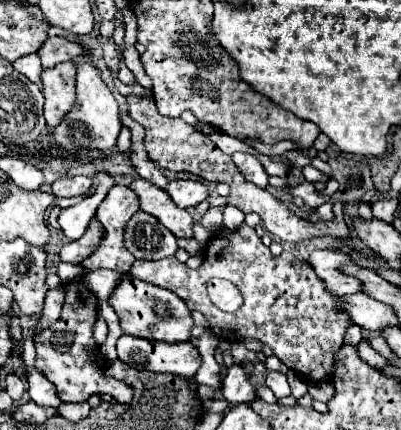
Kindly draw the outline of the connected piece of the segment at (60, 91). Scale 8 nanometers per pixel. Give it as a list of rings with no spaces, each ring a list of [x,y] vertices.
[[[60,62],[54,68],[44,68],[40,74],[44,86],[44,118],[50,130],[58,126],[58,122],[66,116],[70,106],[74,104],[74,82],[76,82],[76,64]]]

